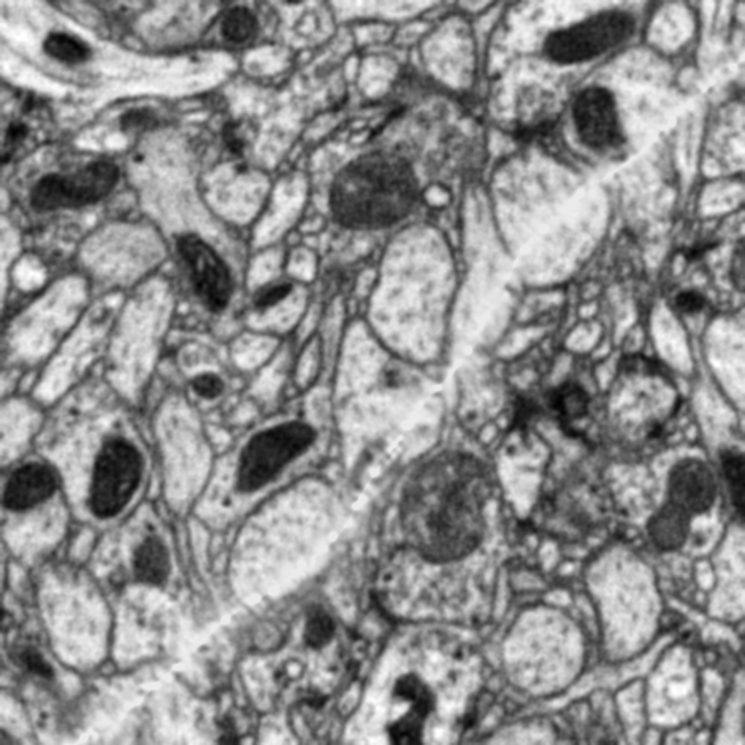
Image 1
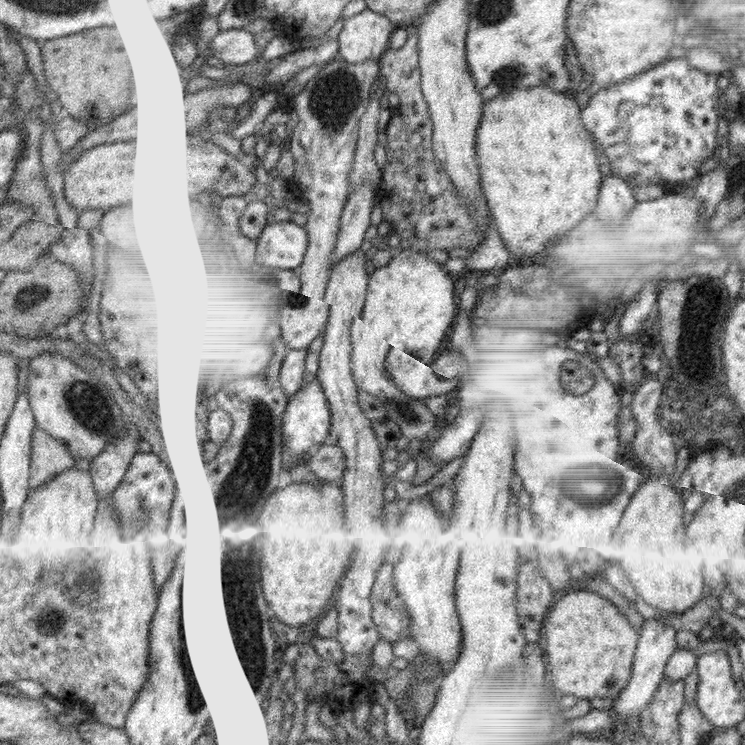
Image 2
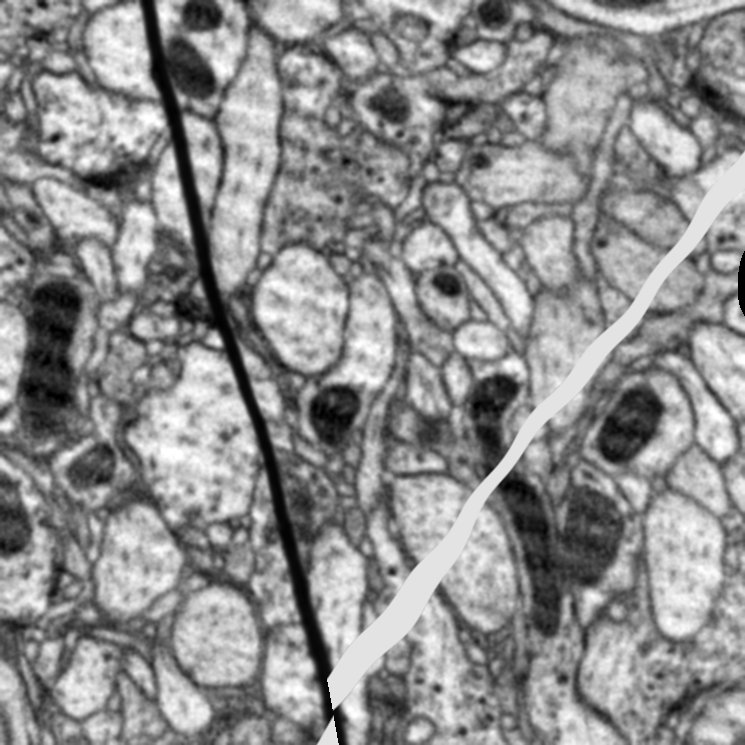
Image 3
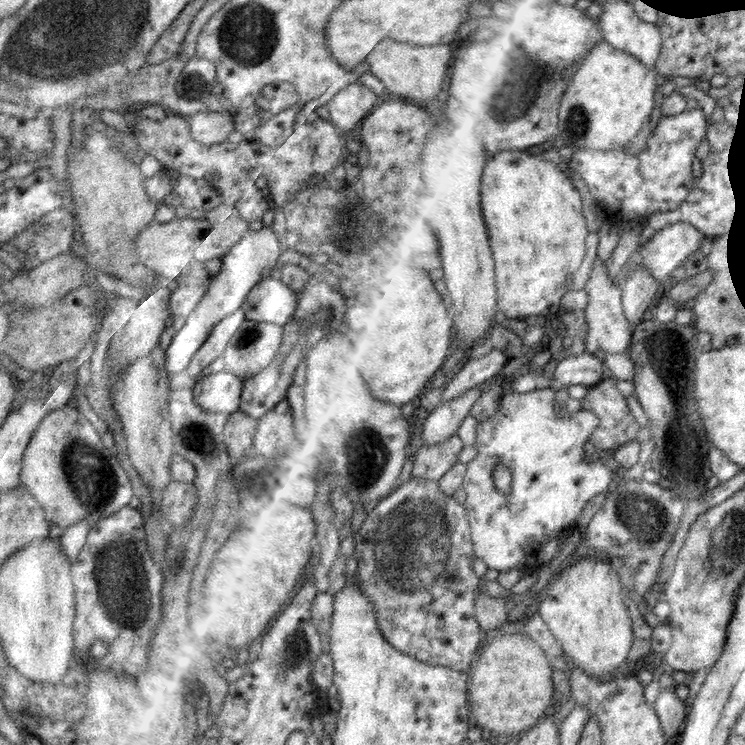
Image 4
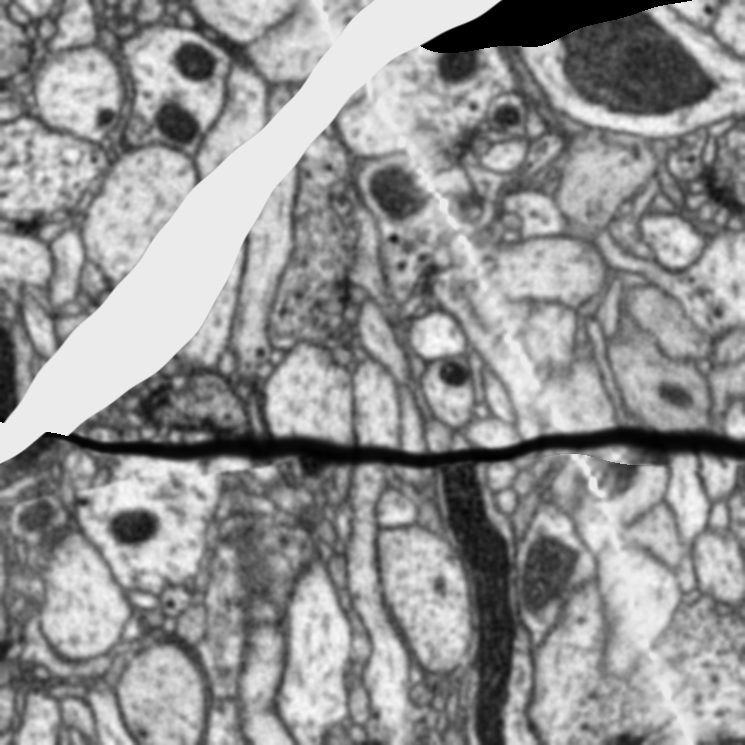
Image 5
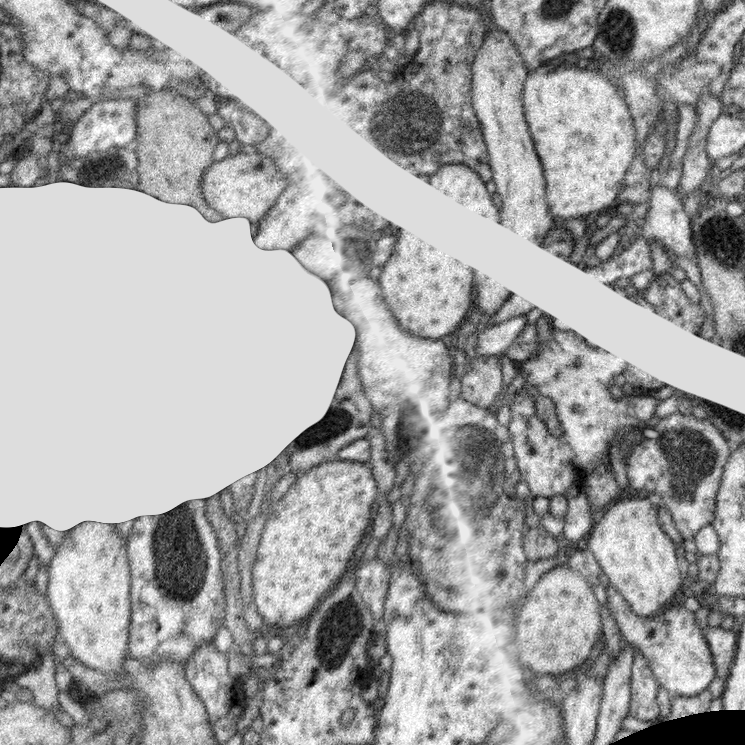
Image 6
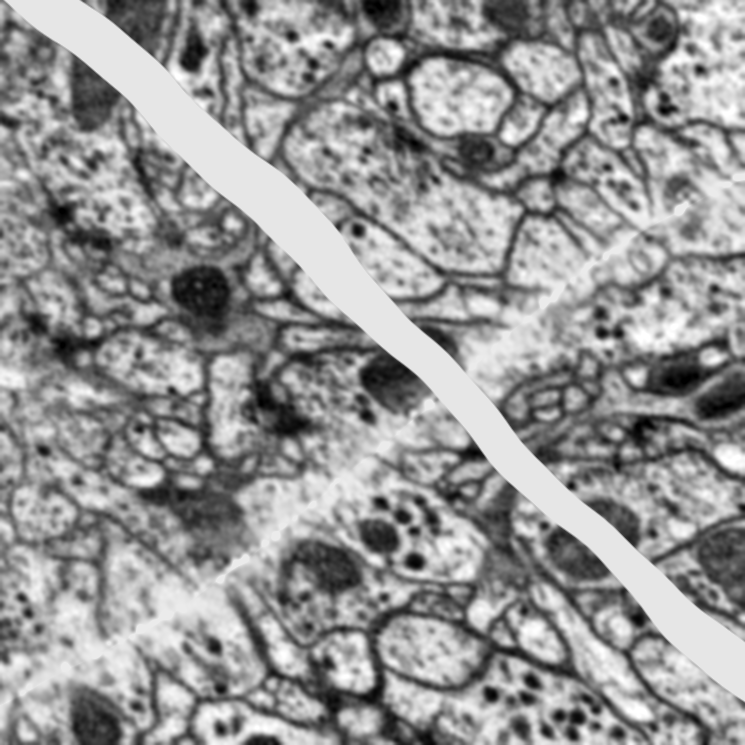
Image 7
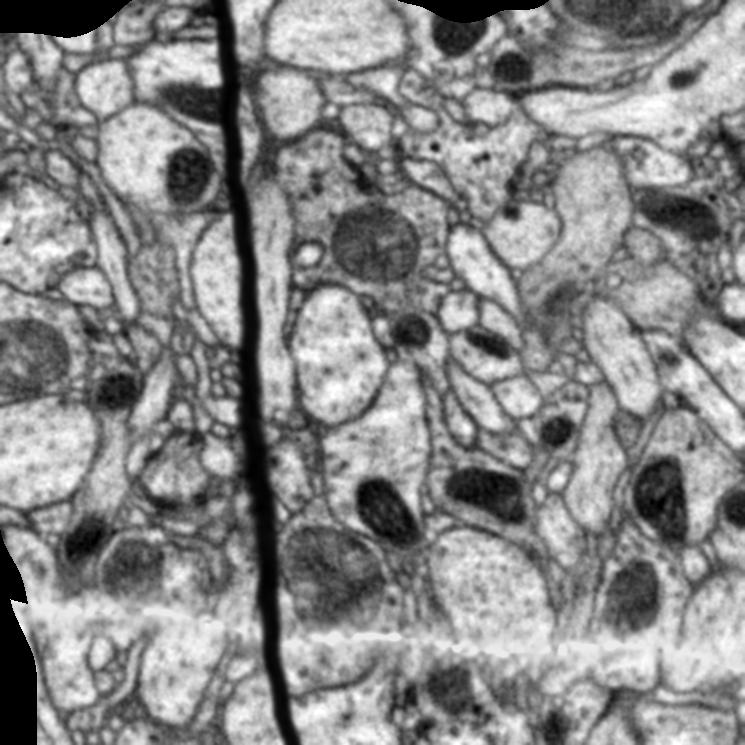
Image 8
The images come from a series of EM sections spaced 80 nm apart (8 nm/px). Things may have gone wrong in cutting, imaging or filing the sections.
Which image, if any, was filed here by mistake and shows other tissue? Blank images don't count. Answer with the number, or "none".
7

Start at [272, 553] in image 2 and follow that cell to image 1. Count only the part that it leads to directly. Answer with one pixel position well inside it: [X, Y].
[283, 554]

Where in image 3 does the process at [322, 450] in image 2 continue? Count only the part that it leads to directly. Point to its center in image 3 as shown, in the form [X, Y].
[404, 458]

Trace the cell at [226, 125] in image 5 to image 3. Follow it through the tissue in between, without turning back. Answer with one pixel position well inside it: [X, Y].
[249, 119]

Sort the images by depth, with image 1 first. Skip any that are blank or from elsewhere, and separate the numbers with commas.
1, 8, 6, 4, 3, 5, 2

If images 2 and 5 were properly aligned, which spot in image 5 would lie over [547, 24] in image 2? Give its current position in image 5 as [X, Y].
[150, 78]

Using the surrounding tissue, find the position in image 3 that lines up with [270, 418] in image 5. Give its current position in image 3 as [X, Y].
[261, 319]

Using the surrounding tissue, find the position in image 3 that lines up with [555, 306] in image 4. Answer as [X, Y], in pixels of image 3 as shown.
[182, 263]

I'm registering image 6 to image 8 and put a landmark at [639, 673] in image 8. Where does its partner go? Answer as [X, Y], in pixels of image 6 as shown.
[153, 656]

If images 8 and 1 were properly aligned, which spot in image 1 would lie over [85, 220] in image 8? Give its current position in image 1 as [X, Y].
[708, 131]

